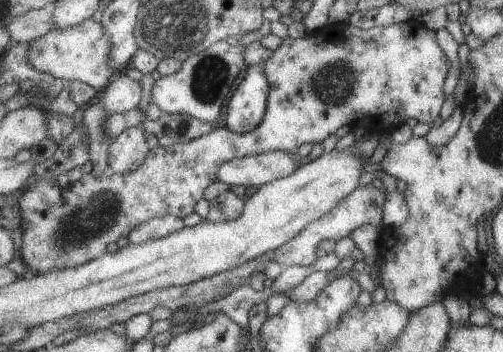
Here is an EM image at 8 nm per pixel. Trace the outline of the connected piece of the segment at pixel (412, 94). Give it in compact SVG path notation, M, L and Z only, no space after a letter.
M413 17L388 27L376 26L364 30L351 26L347 21L325 25L297 39L286 36L262 67L270 86L269 97L266 99L263 119L254 130L236 134L227 128L216 127L185 143L157 145L150 149L137 170L126 174L107 171L101 176L94 176L89 172L65 187L51 180L31 183L27 193L20 199L24 241L20 257L29 271L34 275L48 274L54 269L64 270L83 265L93 258L101 257L107 243L115 243L119 237L127 237L134 227L151 218L185 218L202 198L203 189L217 181L218 167L230 159L265 154L273 150L293 152L303 143L321 142L341 126L351 130L355 127L371 127L378 132L385 132L402 125L411 117L418 123L433 123L439 117L443 103L441 87L449 71L447 57L439 49L435 33Z

